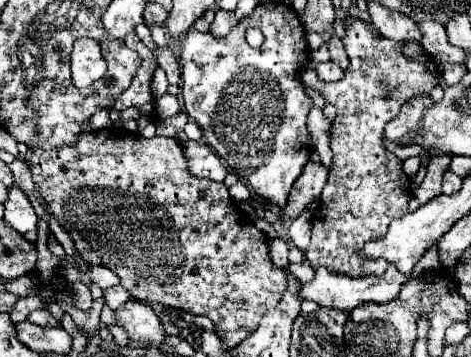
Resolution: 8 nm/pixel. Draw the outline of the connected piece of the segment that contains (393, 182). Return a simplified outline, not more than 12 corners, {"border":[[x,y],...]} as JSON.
{"border":[[350,21],[332,167],[304,255],[380,277],[366,259],[412,195],[384,127],[438,79],[402,41]]}

